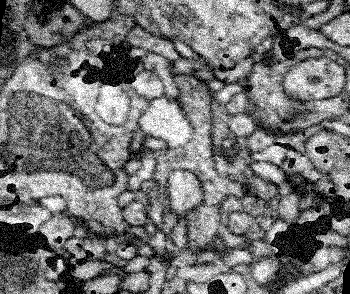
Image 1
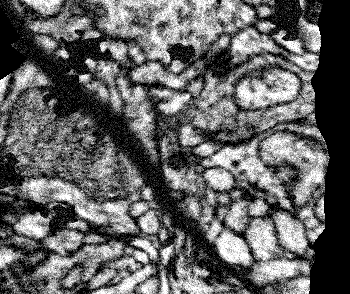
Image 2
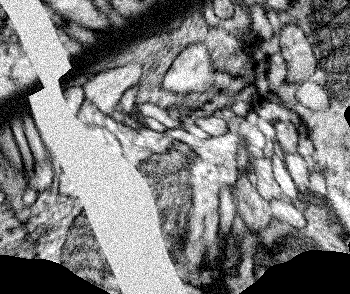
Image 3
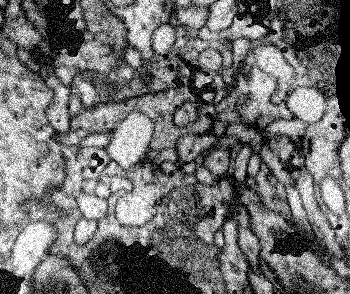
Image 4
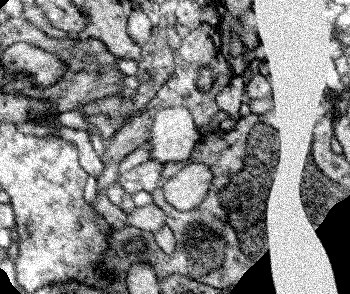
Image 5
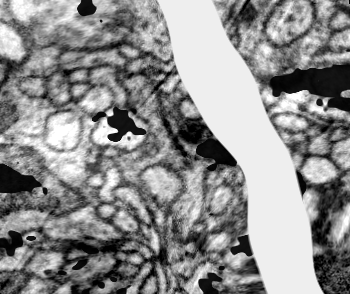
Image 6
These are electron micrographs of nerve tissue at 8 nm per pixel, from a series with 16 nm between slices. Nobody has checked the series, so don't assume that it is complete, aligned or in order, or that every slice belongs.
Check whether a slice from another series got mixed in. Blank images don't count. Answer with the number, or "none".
none

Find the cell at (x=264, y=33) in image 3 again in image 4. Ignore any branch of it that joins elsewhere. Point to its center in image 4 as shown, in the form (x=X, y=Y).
(x=240, y=47)

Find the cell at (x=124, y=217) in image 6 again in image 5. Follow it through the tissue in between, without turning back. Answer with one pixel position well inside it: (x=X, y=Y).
(x=259, y=87)

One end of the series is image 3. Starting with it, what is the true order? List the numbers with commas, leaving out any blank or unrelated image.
3, 1, 6, 2, 4, 5

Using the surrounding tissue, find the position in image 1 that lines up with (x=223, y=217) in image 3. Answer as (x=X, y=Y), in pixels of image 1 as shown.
(x=46, y=199)

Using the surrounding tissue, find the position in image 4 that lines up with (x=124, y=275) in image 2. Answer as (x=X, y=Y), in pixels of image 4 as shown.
(x=275, y=181)

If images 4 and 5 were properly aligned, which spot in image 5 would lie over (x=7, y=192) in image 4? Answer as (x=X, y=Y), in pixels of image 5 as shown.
(x=82, y=270)

